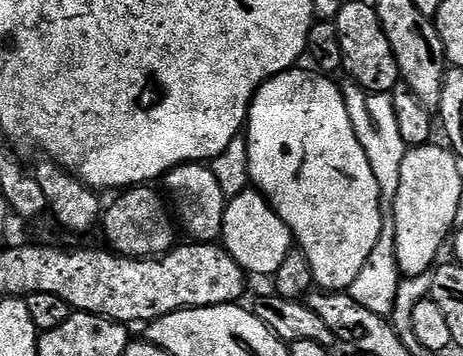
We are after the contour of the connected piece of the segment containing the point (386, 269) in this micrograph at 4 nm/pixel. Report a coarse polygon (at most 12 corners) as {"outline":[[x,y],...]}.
{"outline":[[342,85],[382,198],[382,230],[349,294],[388,317],[401,273],[395,200],[407,151],[388,93]]}

